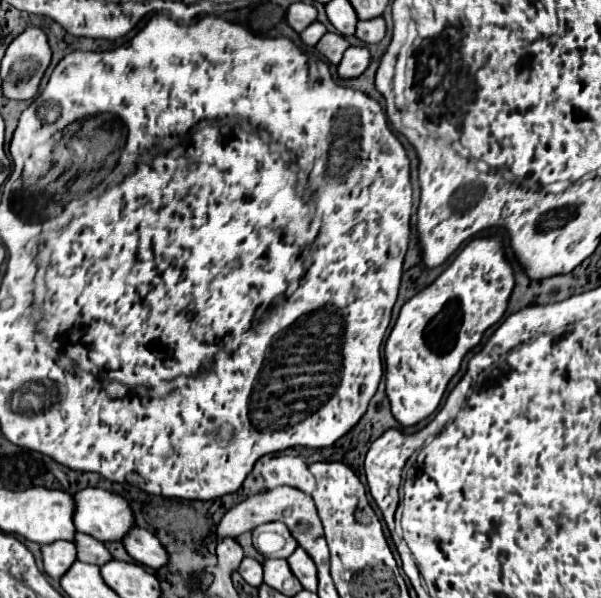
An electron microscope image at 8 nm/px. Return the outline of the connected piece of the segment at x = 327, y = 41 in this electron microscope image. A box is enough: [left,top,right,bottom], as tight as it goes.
[316,32,350,64]

